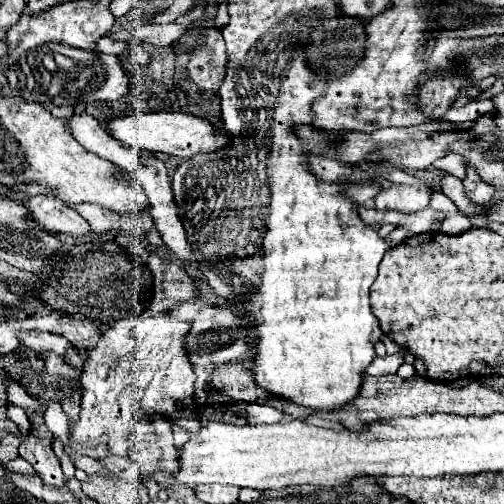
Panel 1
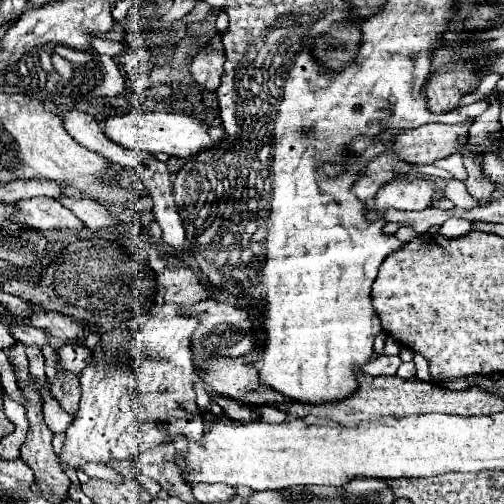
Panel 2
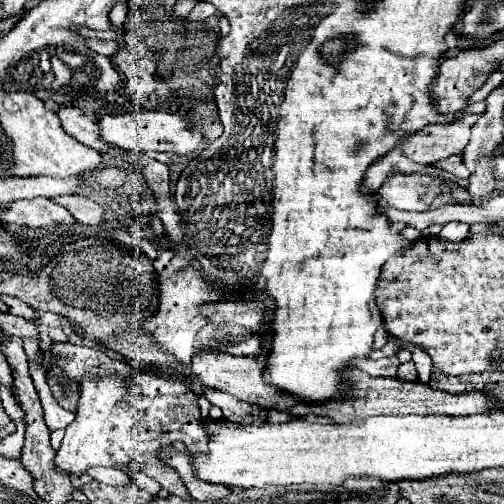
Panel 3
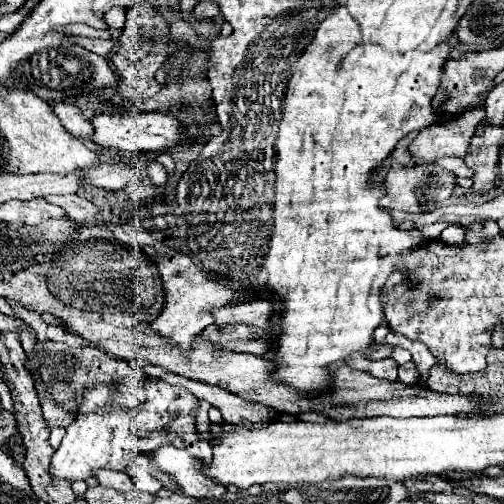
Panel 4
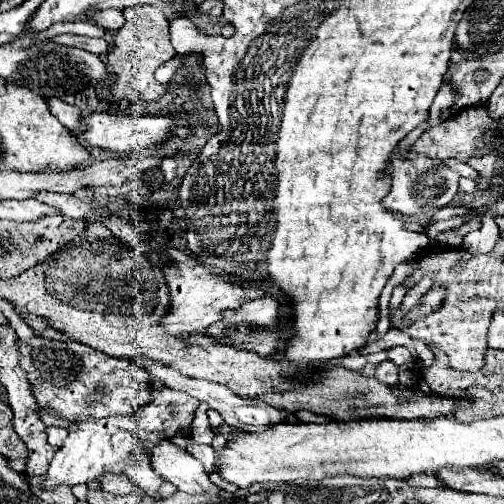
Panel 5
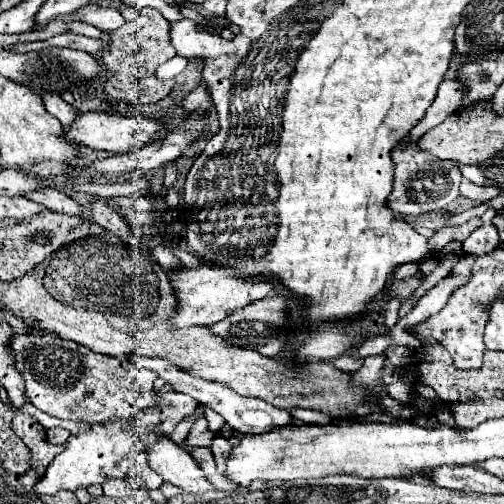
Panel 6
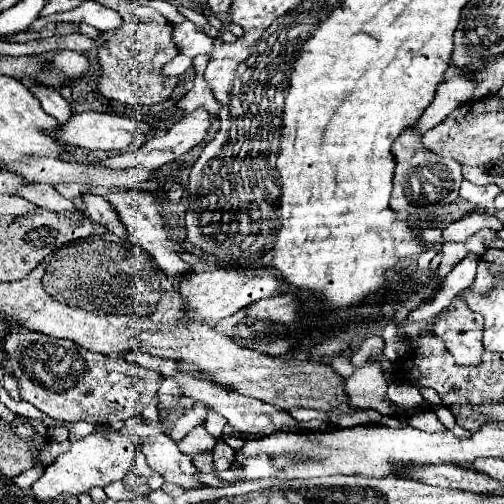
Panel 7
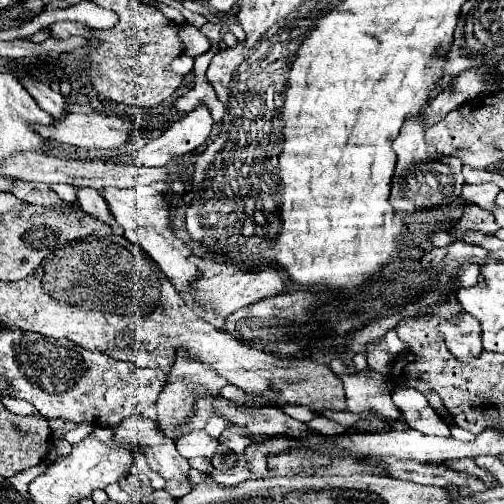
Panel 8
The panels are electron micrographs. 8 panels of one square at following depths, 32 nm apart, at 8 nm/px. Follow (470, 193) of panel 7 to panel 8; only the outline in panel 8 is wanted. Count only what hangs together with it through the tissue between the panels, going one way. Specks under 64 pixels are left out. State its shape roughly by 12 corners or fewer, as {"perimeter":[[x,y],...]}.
{"perimeter":[[465,183],[461,196],[491,212],[500,188]]}

